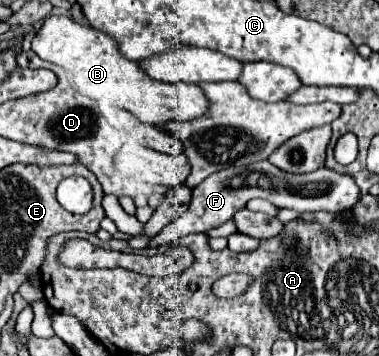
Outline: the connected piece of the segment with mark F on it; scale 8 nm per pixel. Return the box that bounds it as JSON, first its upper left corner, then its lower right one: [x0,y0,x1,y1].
[149,162,361,248]

